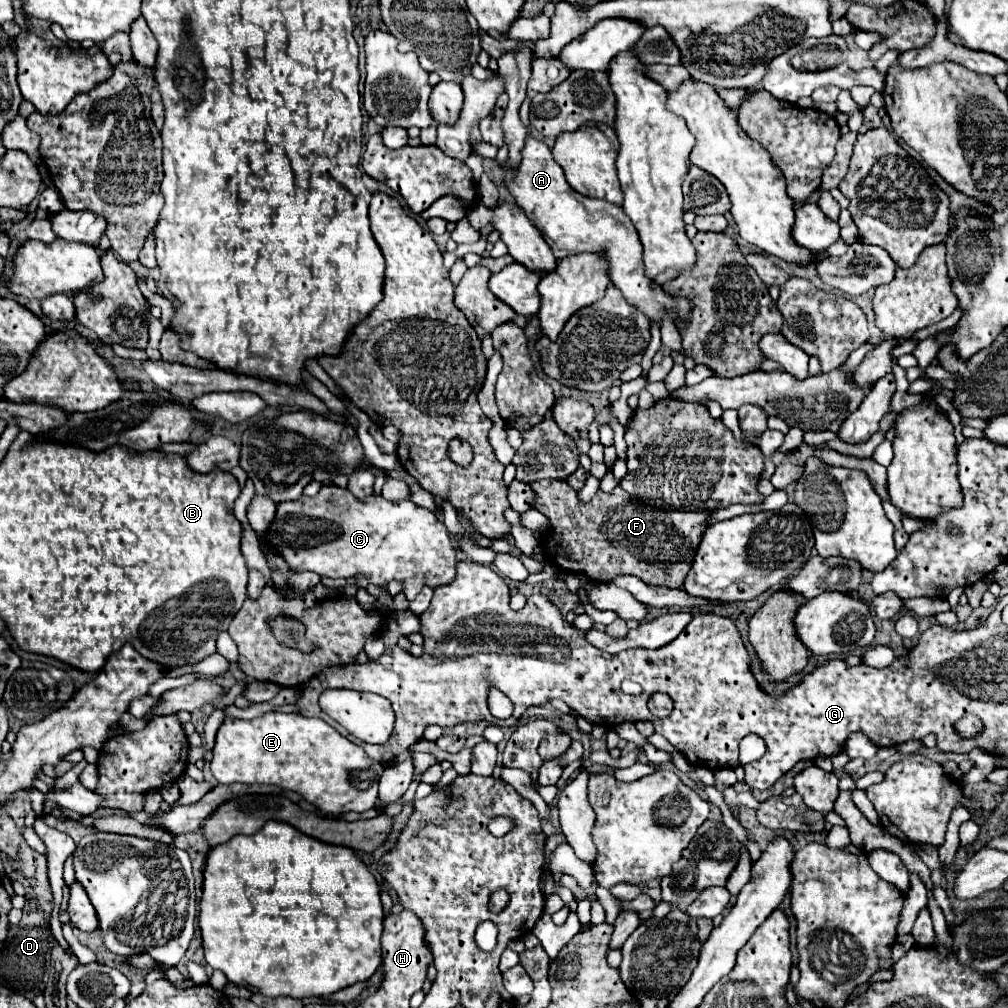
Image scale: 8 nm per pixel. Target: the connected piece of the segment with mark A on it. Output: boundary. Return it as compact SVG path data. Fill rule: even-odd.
M528 137L520 169L508 169L508 163L504 161L502 171L504 171L504 187L516 199L516 205L542 233L544 241L550 245L556 259L582 251L604 251L610 261L608 275L612 283L624 293L626 301L636 305L642 313L646 313L648 319L660 321L662 309L666 309L672 319L688 317L688 309L692 307L690 301L670 299L660 287L652 287L652 281L644 275L642 245L638 241L638 233L632 221L628 221L628 215L622 211L622 207L576 193L566 183L562 167L552 159L550 147L546 143Z

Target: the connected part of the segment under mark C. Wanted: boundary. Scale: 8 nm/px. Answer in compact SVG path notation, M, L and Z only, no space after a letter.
M324 485L316 497L300 497L296 501L284 501L276 509L276 517L272 525L268 525L268 533L264 533L264 543L274 553L284 557L290 569L296 573L314 571L320 577L330 579L348 579L354 575L364 575L370 583L380 585L392 579L404 581L404 595L412 601L424 585L438 587L450 583L456 577L456 547L450 539L446 525L428 509L414 505L412 501L392 503L382 495L368 495L364 501L356 501L348 489L336 485Z

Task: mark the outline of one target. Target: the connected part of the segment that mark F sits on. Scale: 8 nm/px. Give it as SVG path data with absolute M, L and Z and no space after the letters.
M542 479L532 483L536 491L536 509L542 511L550 519L550 533L542 535L542 551L548 563L556 565L558 569L572 571L572 573L586 573L590 581L608 583L614 575L636 575L650 585L662 587L682 587L684 575L688 573L694 553L698 549L700 537L706 529L708 511L700 513L684 513L684 511L664 511L650 505L644 505L632 499L622 487L614 487L610 493L598 491L590 503L578 501L578 491L574 491L566 481L560 479Z

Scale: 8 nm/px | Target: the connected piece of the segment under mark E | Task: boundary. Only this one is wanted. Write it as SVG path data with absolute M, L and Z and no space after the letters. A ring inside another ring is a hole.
M264 713L256 719L234 719L226 717L216 733L216 743L212 749L210 771L218 783L272 783L282 789L300 793L306 801L318 805L326 813L344 813L344 811L368 811L374 807L378 797L378 779L384 771L384 765L372 761L362 747L348 741L326 721L310 719L300 713Z

